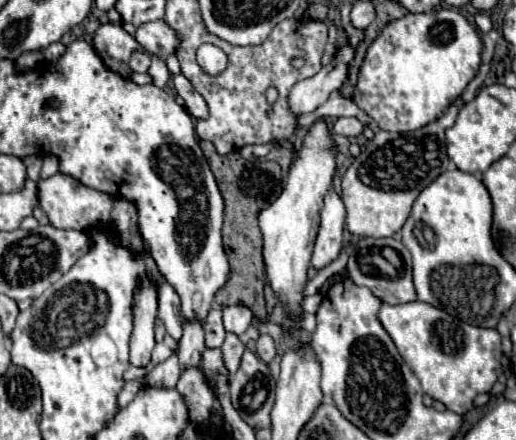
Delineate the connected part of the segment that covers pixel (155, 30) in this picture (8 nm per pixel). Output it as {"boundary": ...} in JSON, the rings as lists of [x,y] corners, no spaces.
{"boundary":[[[150,21],[140,25],[136,29],[136,41],[142,45],[144,51],[162,59],[176,53],[180,45],[176,31],[166,21]]]}

